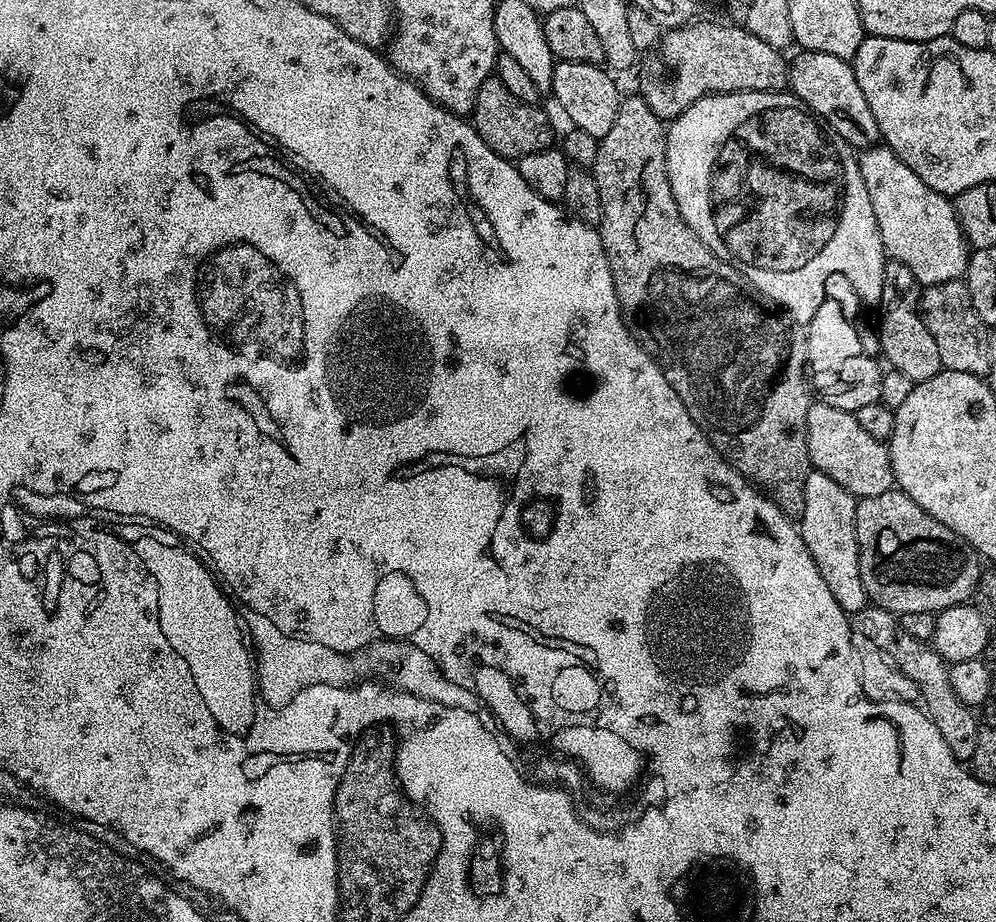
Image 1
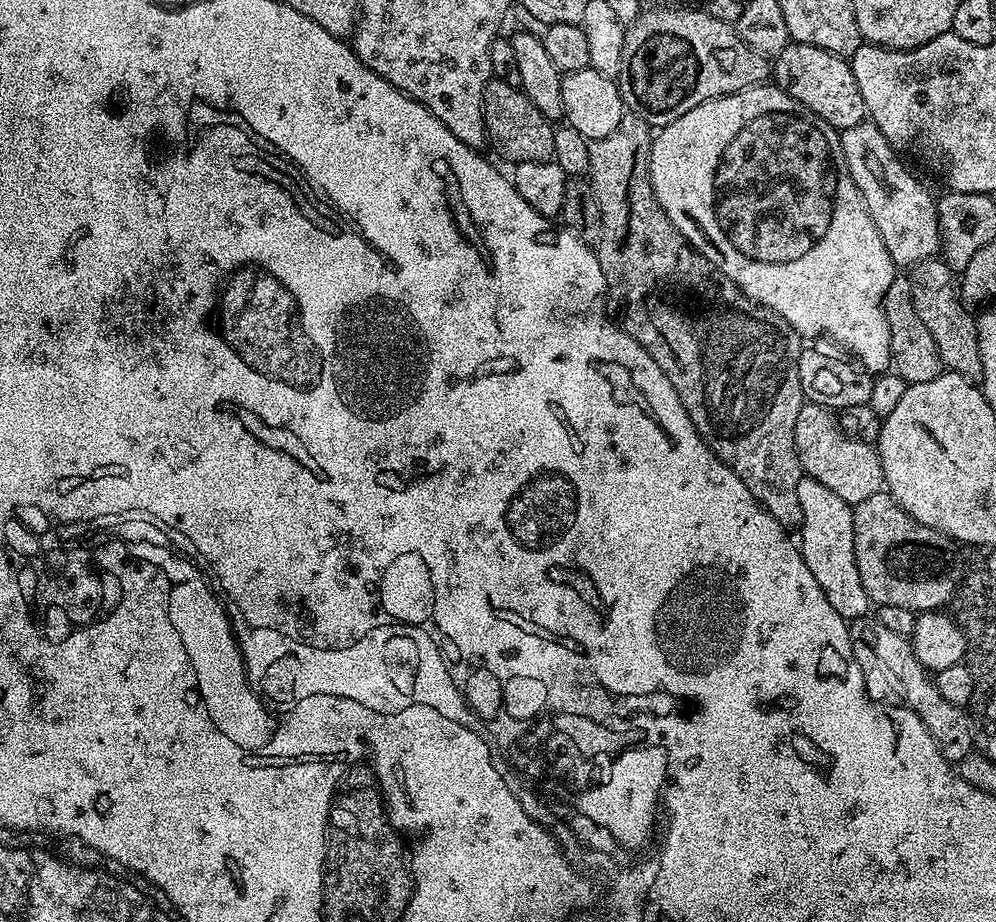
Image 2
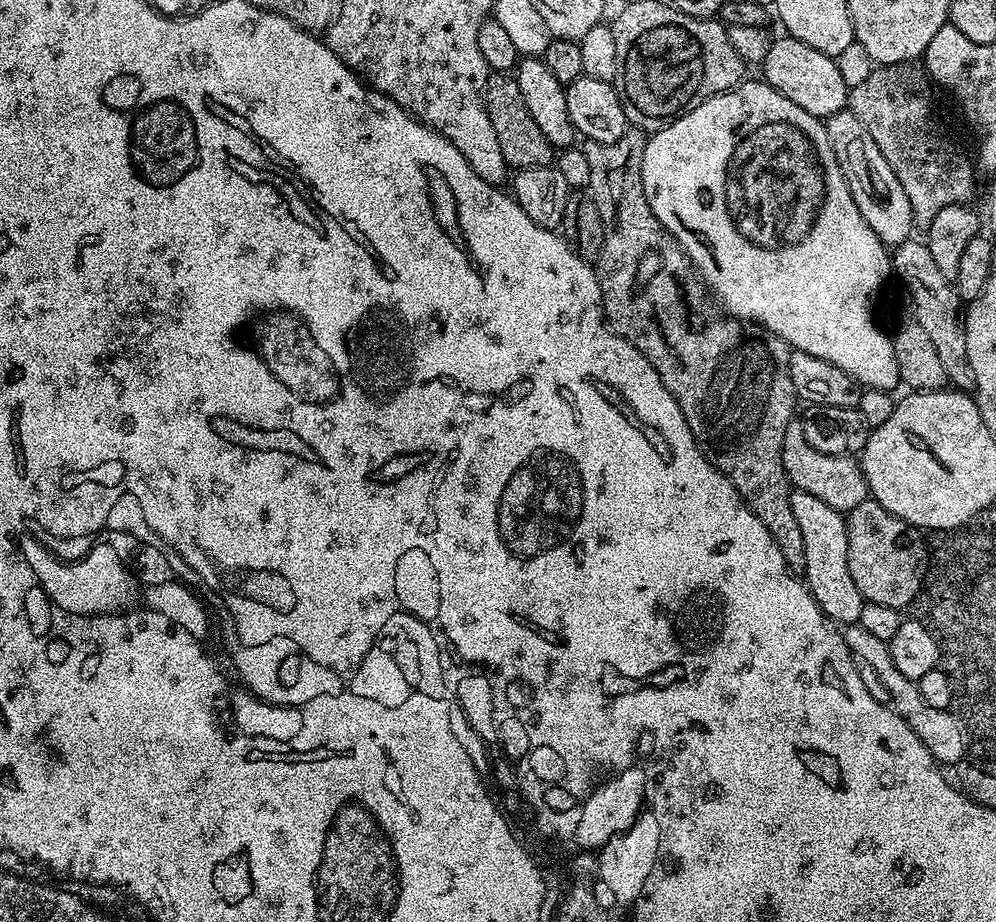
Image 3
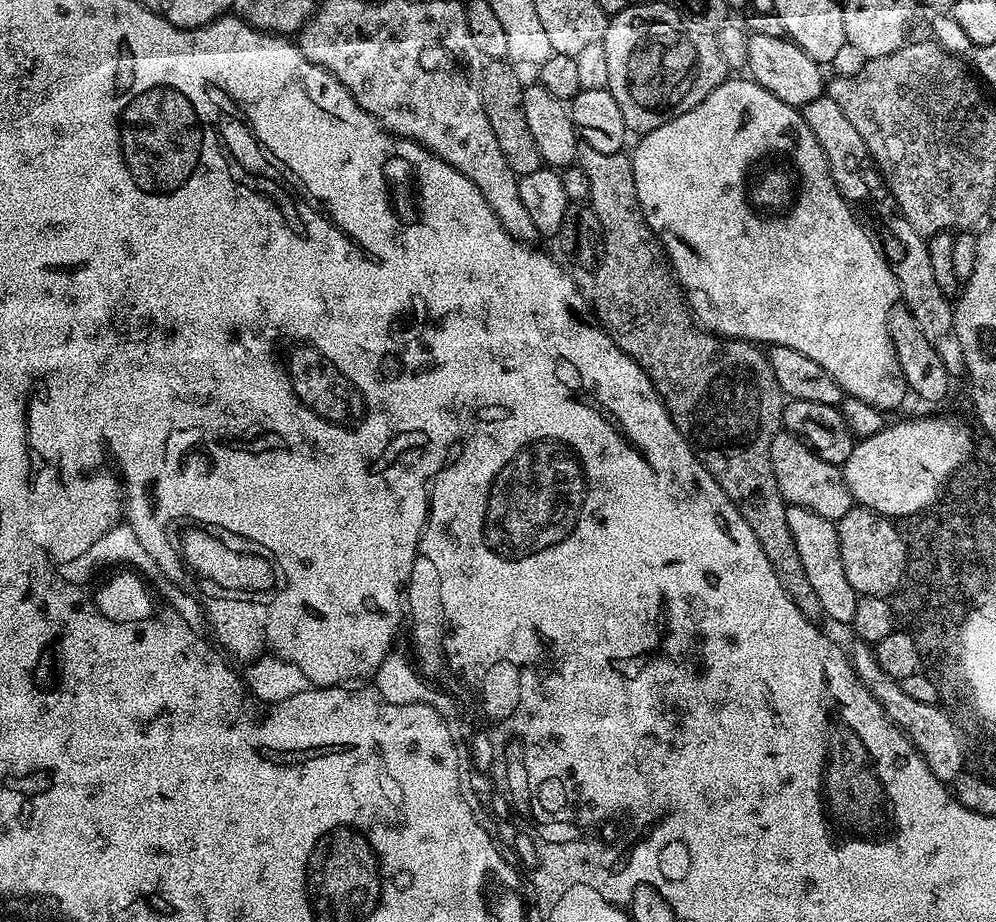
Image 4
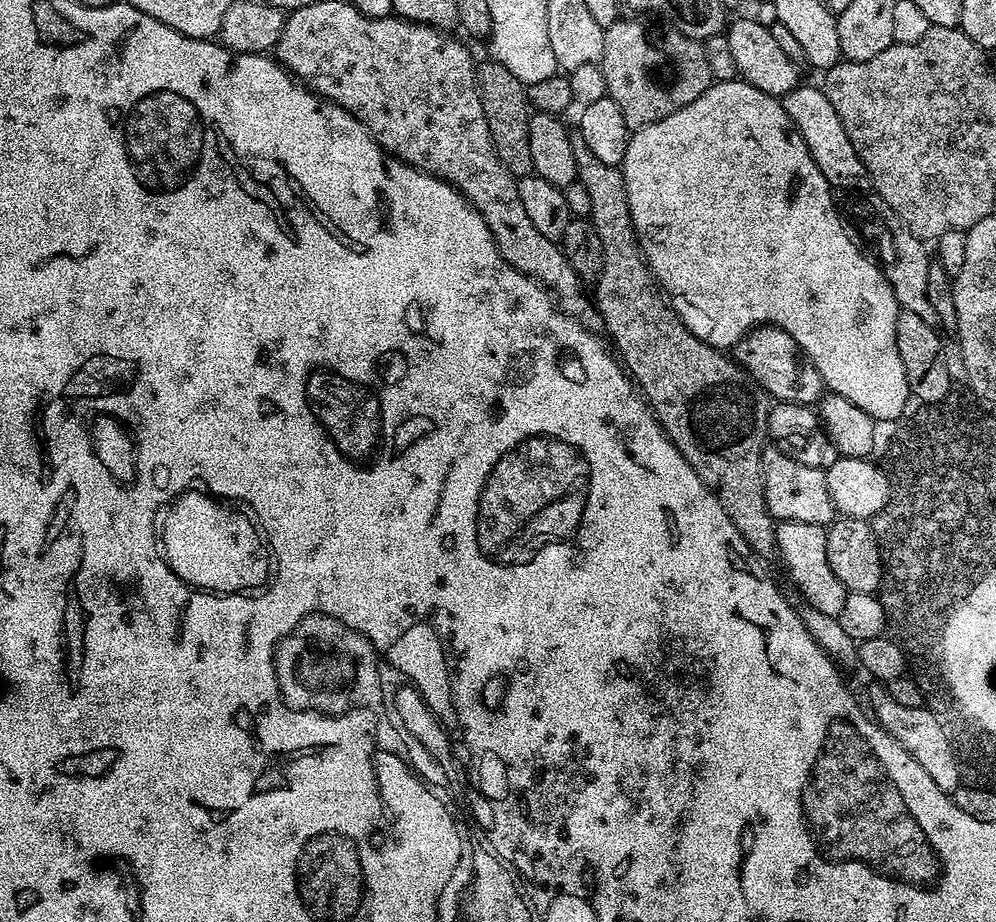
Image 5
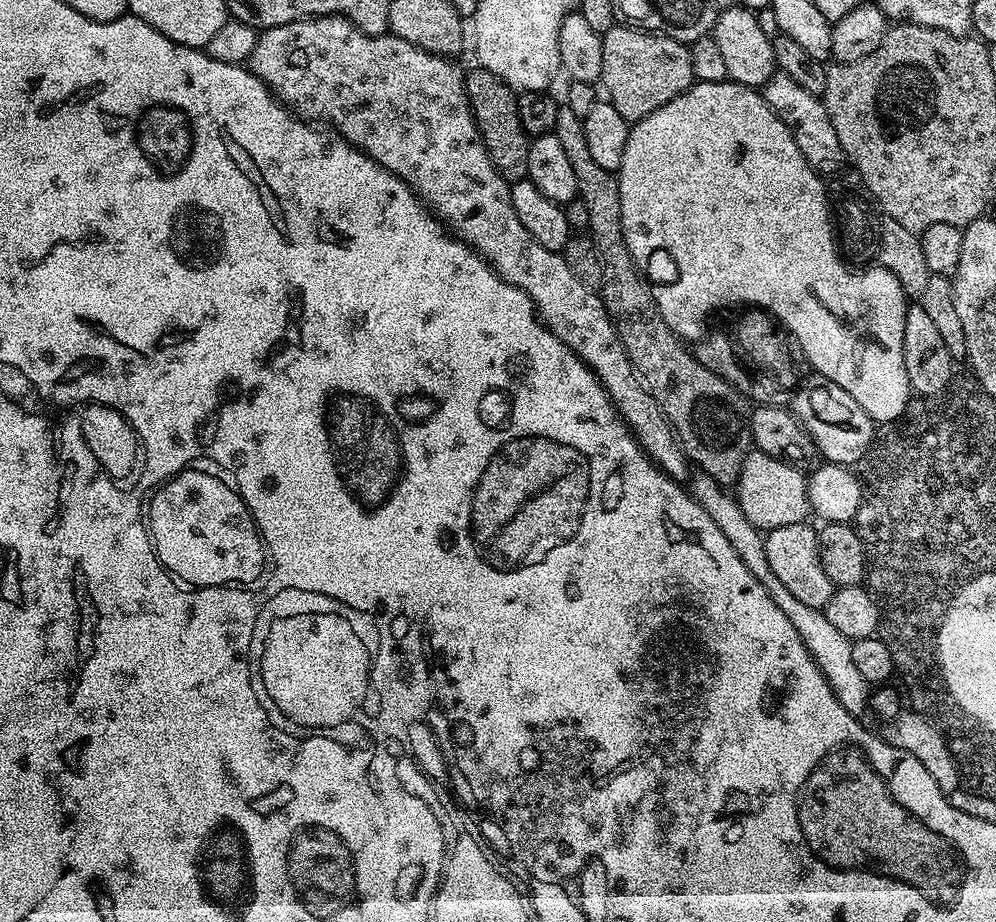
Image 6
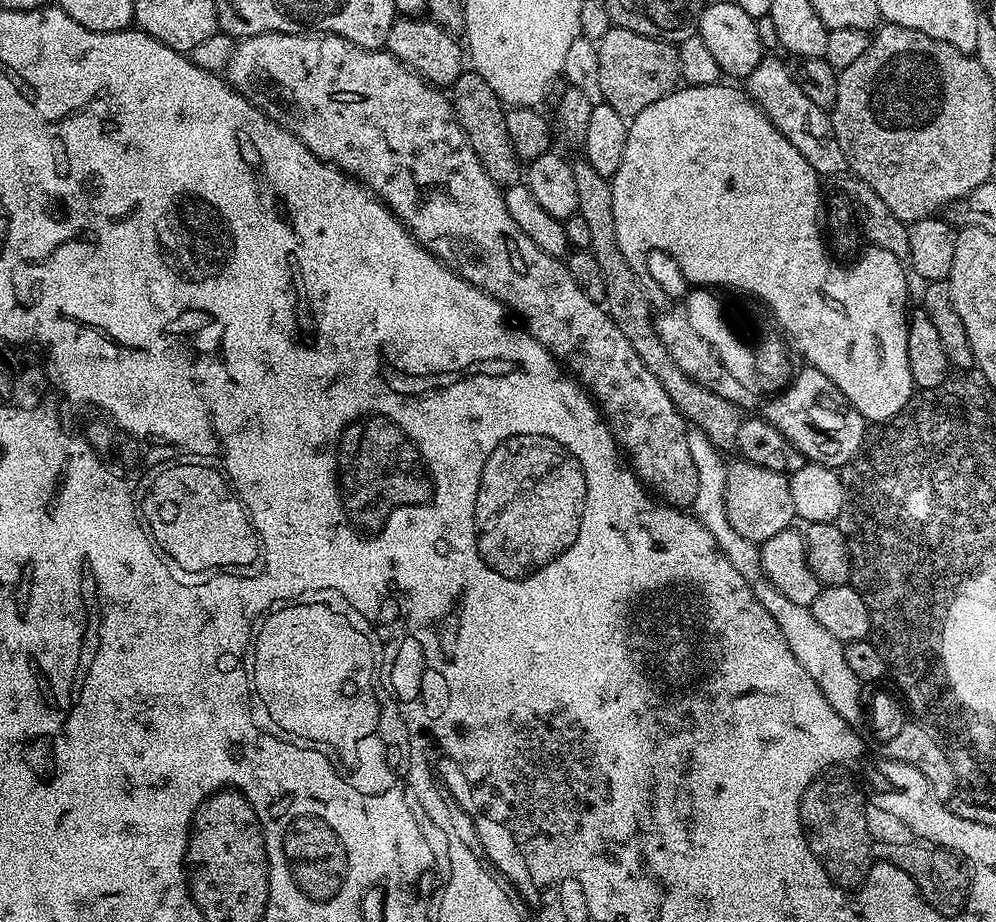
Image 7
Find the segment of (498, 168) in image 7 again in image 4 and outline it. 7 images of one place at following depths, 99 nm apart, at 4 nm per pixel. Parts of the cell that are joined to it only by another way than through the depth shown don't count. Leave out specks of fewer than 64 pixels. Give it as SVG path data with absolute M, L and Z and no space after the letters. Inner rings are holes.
M507 59L489 60L485 63L482 74L482 110L486 110L486 118L490 118L490 130L494 130L494 138L498 138L498 146L506 157L506 162L510 162L510 170L521 177L534 174L534 170L542 167L544 159L542 154L538 154L538 146L526 123L526 110L522 110L525 85L520 84L520 76L515 70L517 71Z

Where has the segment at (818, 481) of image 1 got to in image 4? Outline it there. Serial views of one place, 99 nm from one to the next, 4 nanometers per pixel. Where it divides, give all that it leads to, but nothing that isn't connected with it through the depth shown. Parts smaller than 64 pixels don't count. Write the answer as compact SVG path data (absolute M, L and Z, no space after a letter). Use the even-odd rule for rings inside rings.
M788 504L786 522L790 525L790 534L794 534L794 546L798 546L798 555L802 558L802 570L806 570L806 578L810 578L814 594L818 594L818 602L822 602L825 617L829 621L837 620L844 626L851 625L858 594L854 586L850 586L846 570L842 570L842 554L835 523L822 518L822 514L814 514L814 510L806 510L806 506L793 504Z

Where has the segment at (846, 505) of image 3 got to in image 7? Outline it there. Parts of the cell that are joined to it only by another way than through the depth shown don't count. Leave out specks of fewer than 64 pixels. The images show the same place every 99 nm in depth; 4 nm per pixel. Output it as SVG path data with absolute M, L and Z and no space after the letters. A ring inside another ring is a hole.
M737 459L728 464L728 477L724 501L726 502L726 518L730 518L730 526L742 534L742 538L750 538L750 542L761 545L774 538L778 530L793 527L797 519L794 502L790 499L788 476L782 472L766 470L762 466L754 466L750 462Z

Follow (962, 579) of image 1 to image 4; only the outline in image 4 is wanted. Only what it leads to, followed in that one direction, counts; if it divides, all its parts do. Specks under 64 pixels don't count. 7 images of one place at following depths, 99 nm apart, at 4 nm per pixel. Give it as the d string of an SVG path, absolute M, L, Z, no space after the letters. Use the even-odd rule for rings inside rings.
M853 506L844 517L835 521L842 570L846 570L850 586L854 586L859 595L888 598L905 583L910 559L908 545L902 532L892 524L895 523L889 517L863 506Z

